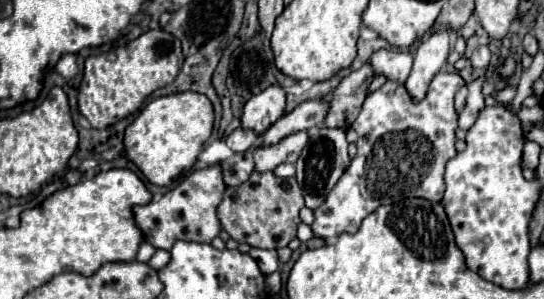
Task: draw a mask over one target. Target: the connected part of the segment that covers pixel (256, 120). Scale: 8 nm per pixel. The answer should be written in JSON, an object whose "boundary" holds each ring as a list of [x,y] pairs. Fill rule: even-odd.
{"boundary":[[[273,84],[267,90],[251,96],[247,100],[247,104],[243,108],[241,124],[243,124],[243,128],[261,134],[283,114],[285,114],[285,90],[277,84]]]}

